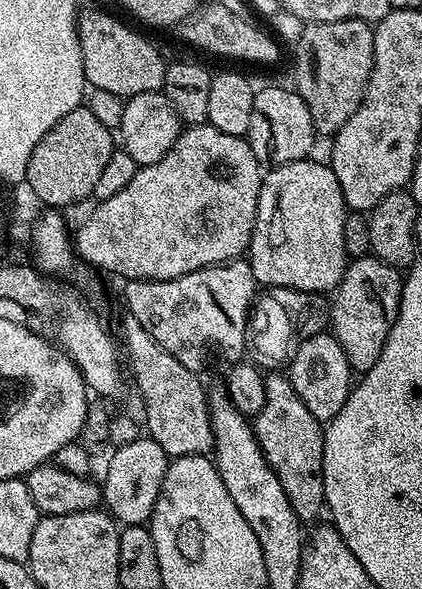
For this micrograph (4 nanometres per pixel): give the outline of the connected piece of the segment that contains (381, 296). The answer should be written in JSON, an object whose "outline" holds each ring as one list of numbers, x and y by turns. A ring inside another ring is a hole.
{"outline":[[373,255,355,257,349,262,332,297,332,336,340,343,355,374,367,373,380,359,388,331,398,314,404,277,393,265]]}

